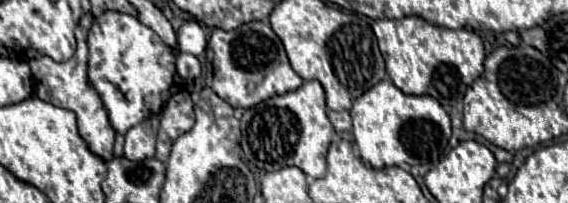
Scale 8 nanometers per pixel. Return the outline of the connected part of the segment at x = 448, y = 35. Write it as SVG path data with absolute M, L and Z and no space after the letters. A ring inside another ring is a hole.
M421 17L381 19L373 23L373 31L391 81L407 95L431 95L443 107L461 105L467 85L483 73L485 49L481 37L473 31L435 27Z

